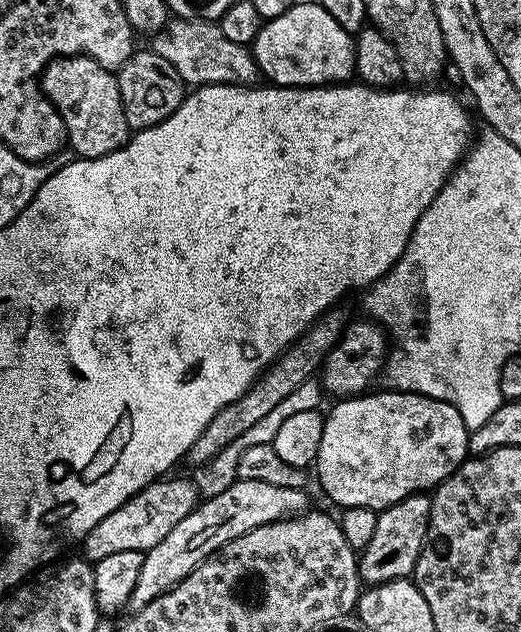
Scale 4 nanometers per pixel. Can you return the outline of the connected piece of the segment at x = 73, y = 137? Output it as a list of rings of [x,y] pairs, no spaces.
[[[59,56],[45,68],[40,78],[41,91],[55,106],[63,118],[65,134],[70,149],[82,160],[94,160],[119,150],[129,141],[131,129],[123,114],[123,102],[119,98],[116,75],[110,69],[99,66],[89,56]]]

